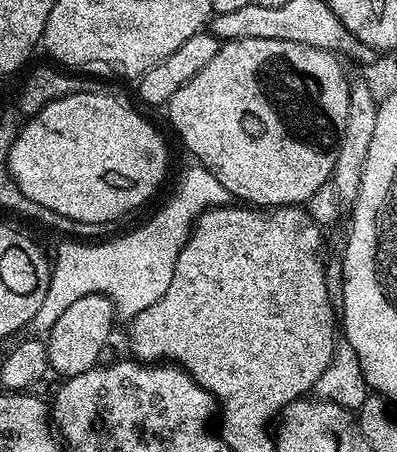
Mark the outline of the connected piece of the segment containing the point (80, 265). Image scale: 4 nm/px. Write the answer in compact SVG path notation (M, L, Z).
M194 167L179 180L179 201L169 201L144 228L98 242L80 242L75 238L63 242L67 244L61 245L55 256L53 252L49 290L45 290L45 302L41 302L41 310L37 310L30 327L36 328L39 334L46 333L57 318L77 302L77 298L89 294L108 296L116 313L123 315L124 312L127 318L153 306L153 302L169 290L169 282L173 282L173 266L177 266L177 258L191 237L199 215L211 208L230 205L233 200L229 190L213 178L208 168Z

